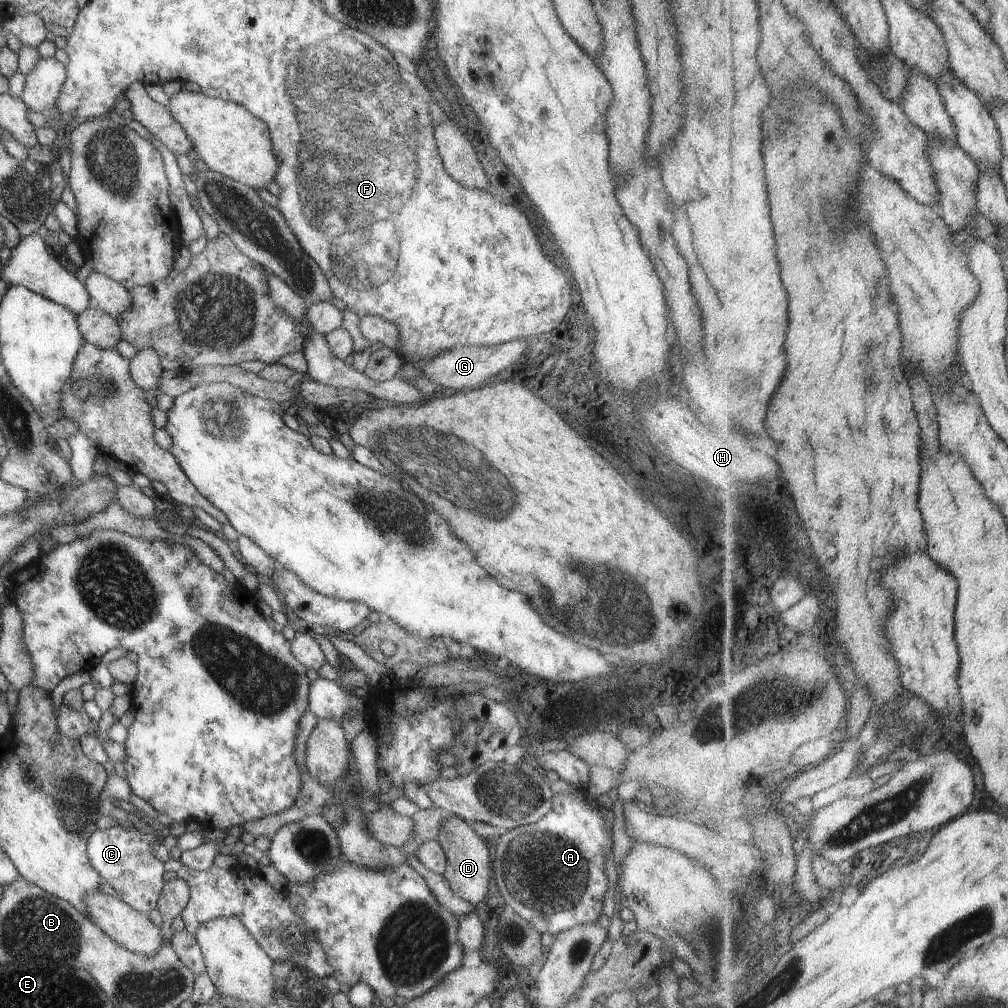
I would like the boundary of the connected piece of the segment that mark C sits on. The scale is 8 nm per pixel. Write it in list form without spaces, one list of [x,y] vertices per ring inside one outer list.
[[[112,825],[105,830],[95,830],[87,840],[86,852],[89,864],[97,870],[103,881],[115,890],[115,897],[125,902],[133,910],[141,914],[149,914],[156,908],[157,900],[163,890],[163,863],[149,852],[149,844],[153,837],[140,829],[123,829]]]

